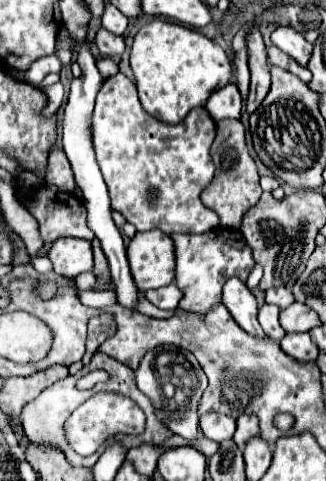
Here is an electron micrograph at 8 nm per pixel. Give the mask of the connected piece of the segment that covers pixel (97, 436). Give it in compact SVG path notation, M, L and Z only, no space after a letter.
M98 392L72 412L72 416L64 424L64 432L66 432L66 442L72 446L76 454L92 456L108 438L116 434L132 434L132 436L142 434L144 424L146 424L144 412L136 404L132 404L130 398L122 394Z

